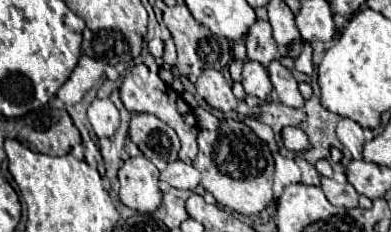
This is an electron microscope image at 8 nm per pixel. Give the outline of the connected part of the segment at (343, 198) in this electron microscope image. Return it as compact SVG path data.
M321 176L321 188L323 188L327 200L333 206L343 206L343 208L355 208L357 206L357 196L359 194L355 192L355 188L349 182L339 184L333 178Z

